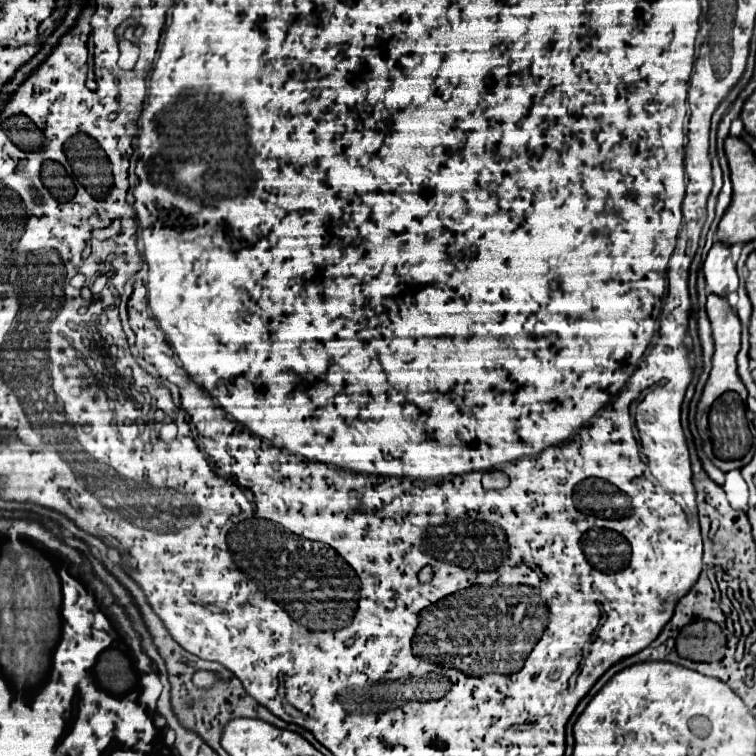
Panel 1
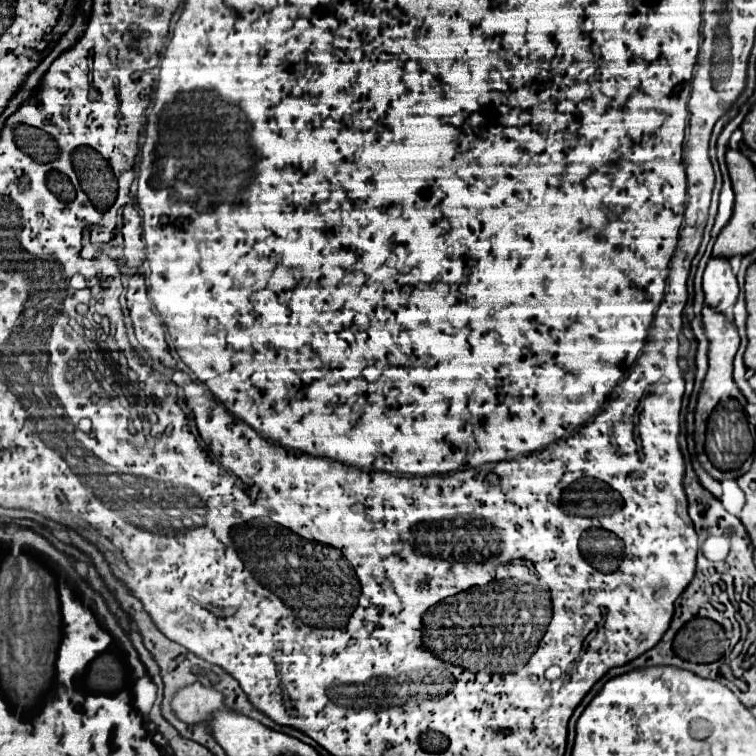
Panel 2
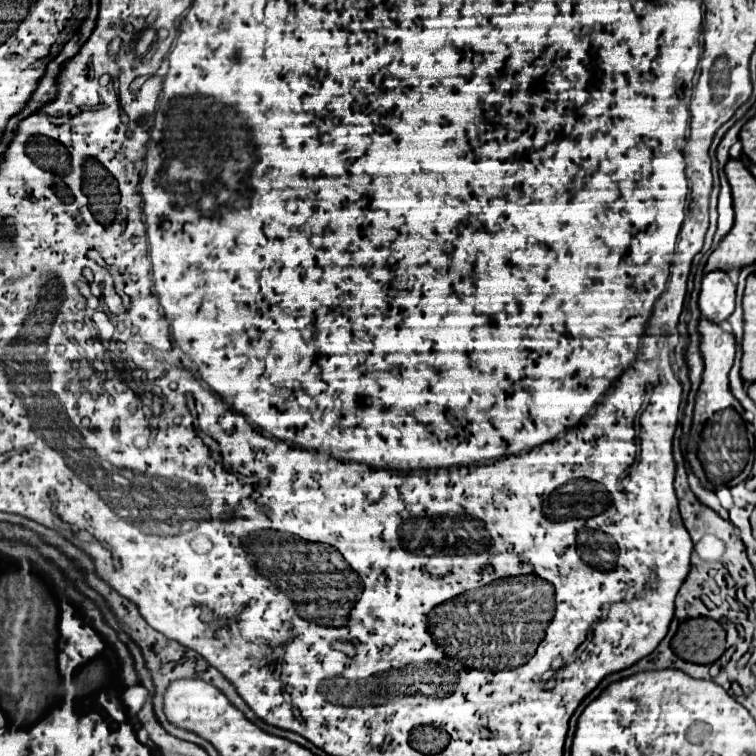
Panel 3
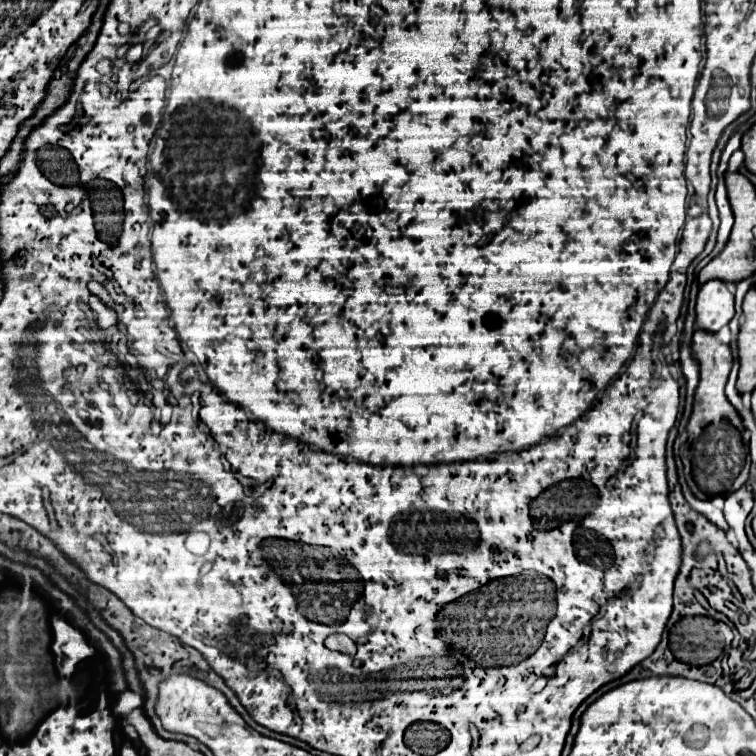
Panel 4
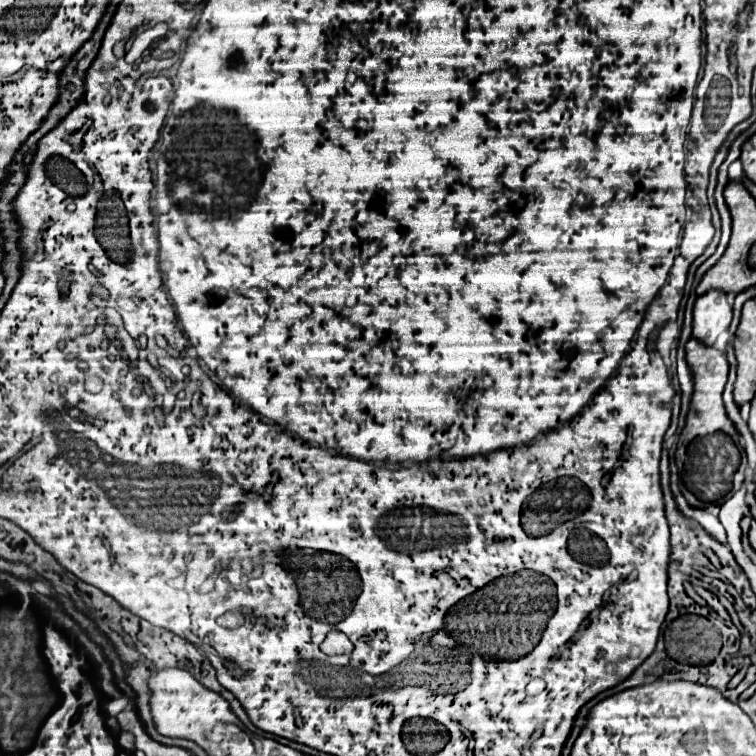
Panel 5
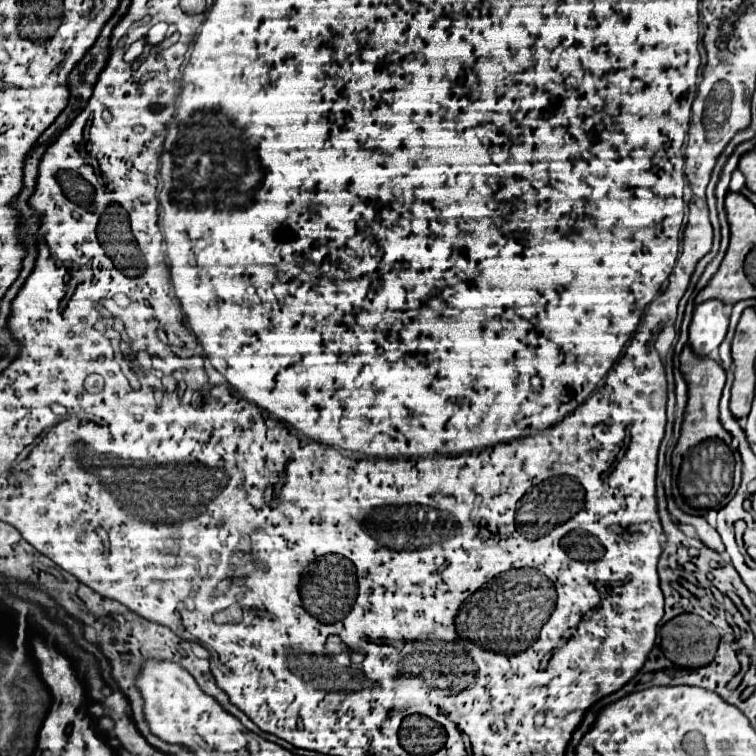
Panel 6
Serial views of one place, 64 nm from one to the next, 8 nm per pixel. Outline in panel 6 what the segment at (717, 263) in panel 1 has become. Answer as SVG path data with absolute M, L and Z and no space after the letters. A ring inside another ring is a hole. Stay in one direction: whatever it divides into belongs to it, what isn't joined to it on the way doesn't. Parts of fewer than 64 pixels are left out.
M708 300L696 306L690 324L688 346L698 358L712 356L712 352L722 344L728 330L728 318L724 310L726 306L718 300Z

